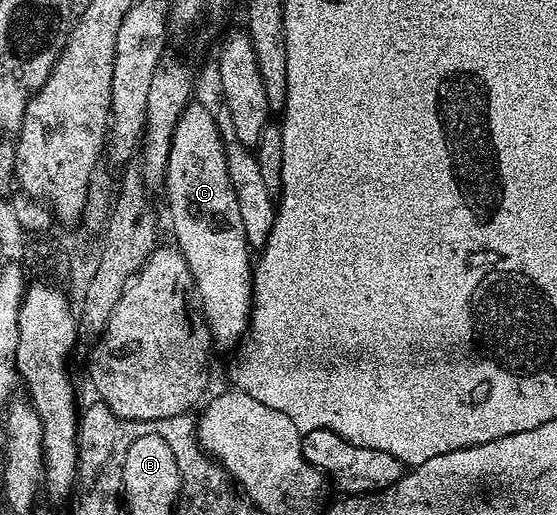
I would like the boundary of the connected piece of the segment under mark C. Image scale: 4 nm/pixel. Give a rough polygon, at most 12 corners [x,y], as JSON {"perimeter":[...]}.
{"perimeter":[[215,113],[169,147],[174,244],[216,342],[251,320],[253,249]]}

